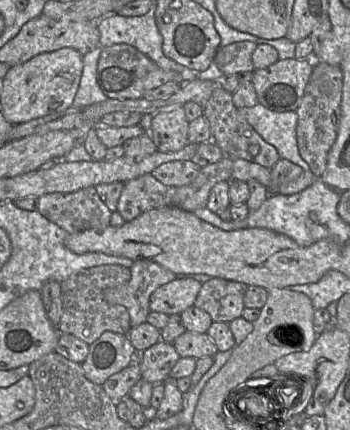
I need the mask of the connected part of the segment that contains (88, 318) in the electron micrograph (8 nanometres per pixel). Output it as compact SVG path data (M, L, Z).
M106 264L82 269L60 282L62 316L57 326L59 334L71 334L91 345L104 332L128 335L130 315L126 307L111 305L104 298L104 290L127 283L131 278L129 268L118 264Z

